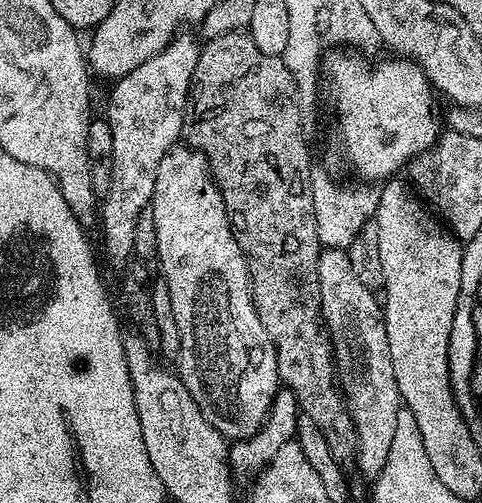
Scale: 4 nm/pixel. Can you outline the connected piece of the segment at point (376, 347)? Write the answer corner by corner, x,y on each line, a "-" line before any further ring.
326,248
318,258
318,281
322,303
322,323
334,350
336,380
346,397
358,435
356,465
369,478
377,478
388,462
392,437
396,434
396,414
400,397
396,374
392,374
392,354
388,354
388,334
383,305
352,271
349,251

